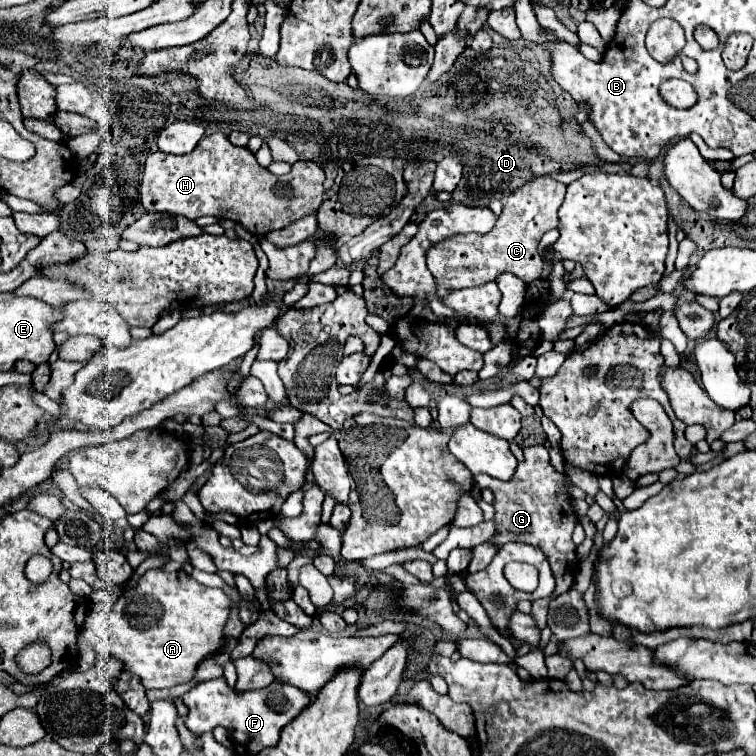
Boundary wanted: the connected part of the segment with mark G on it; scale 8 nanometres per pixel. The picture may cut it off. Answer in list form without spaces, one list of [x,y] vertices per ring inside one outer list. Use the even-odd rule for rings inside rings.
[[[542,445],[536,447],[526,447],[524,449],[524,461],[518,463],[516,469],[516,477],[512,481],[498,481],[492,479],[488,475],[476,475],[476,485],[482,489],[490,489],[494,493],[494,509],[496,509],[496,535],[488,541],[478,545],[476,549],[472,549],[472,561],[468,565],[470,573],[476,573],[480,569],[484,569],[494,553],[498,551],[498,545],[504,545],[508,541],[524,541],[524,543],[532,543],[536,547],[540,547],[552,567],[552,573],[556,577],[556,589],[552,593],[552,597],[544,597],[544,599],[536,599],[532,601],[532,617],[538,621],[540,629],[546,627],[546,615],[548,615],[548,603],[550,599],[554,599],[560,593],[566,593],[572,583],[574,583],[574,575],[576,575],[576,545],[572,543],[572,529],[576,525],[576,515],[572,509],[572,497],[570,497],[570,489],[568,489],[568,477],[560,475],[554,471],[554,467],[550,465],[548,459],[548,449]]]

